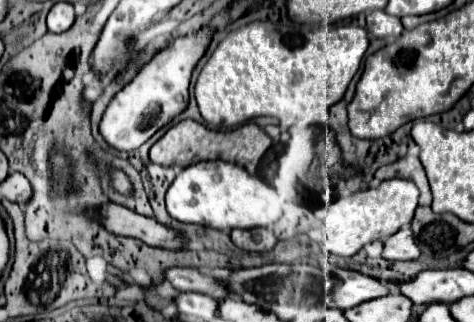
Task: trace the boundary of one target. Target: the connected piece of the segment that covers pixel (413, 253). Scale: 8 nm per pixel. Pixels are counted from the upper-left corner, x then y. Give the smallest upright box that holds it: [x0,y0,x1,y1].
[382,224,420,260]

